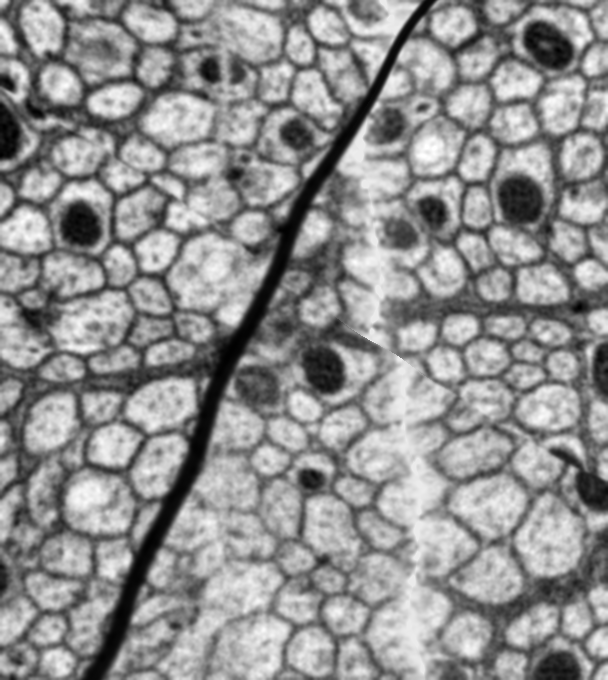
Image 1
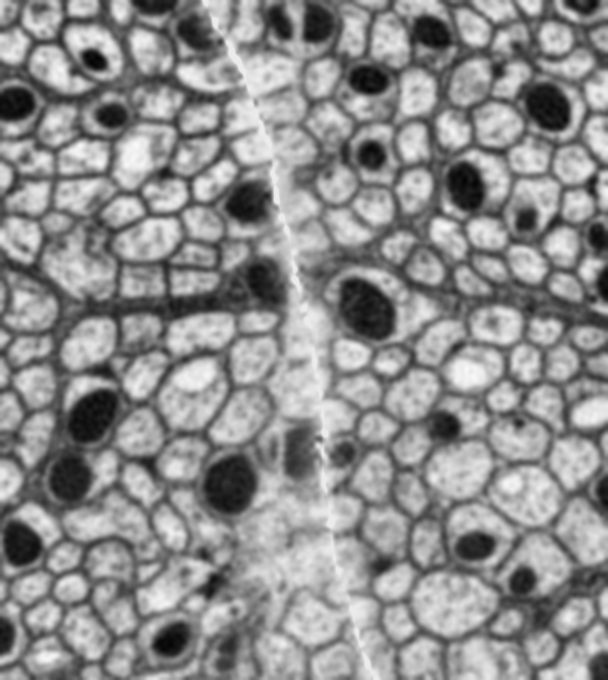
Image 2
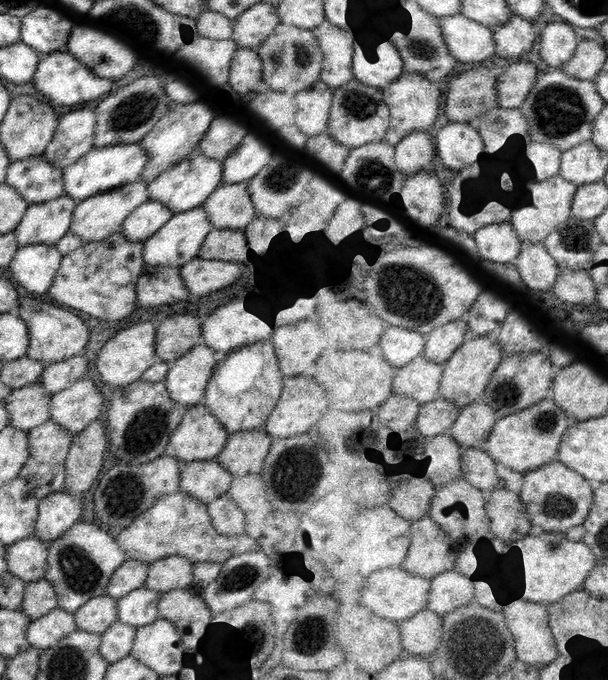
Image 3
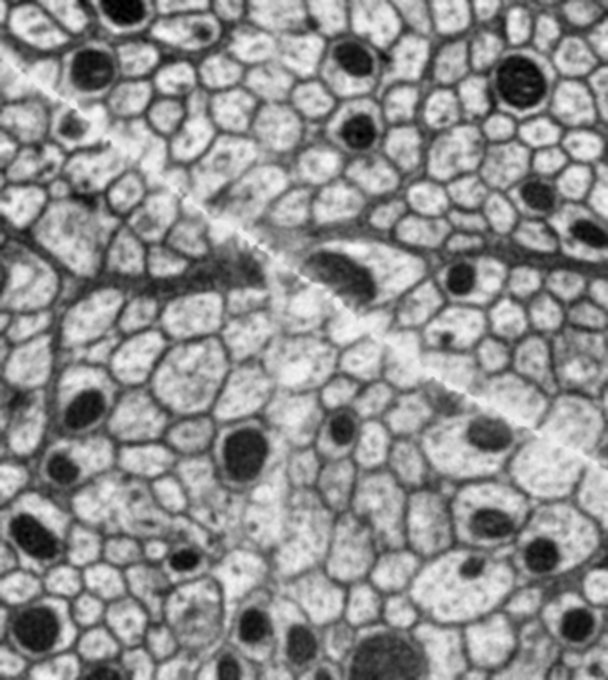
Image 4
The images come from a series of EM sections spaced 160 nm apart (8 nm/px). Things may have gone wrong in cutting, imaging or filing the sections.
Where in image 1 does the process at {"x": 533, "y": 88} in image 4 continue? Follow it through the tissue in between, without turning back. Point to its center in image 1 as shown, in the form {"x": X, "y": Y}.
{"x": 472, "y": 103}

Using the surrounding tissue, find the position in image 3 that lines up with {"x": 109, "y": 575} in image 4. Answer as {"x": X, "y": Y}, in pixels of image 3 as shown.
{"x": 147, "y": 599}

